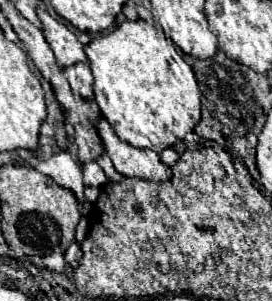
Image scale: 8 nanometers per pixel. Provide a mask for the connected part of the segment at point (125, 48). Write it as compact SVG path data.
M126 20L114 32L92 40L86 48L88 64L94 74L94 100L100 106L104 118L110 122L116 136L134 148L150 148L162 152L184 140L188 132L200 122L200 90L192 68L184 62L172 42L160 38L156 26L144 20Z

